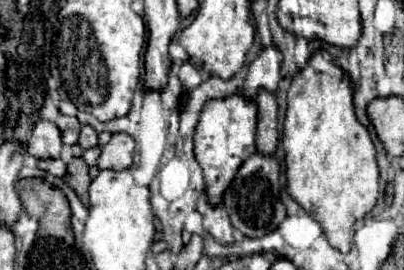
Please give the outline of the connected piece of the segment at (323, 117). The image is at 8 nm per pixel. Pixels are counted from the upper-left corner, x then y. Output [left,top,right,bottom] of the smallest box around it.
[283,49,379,251]

